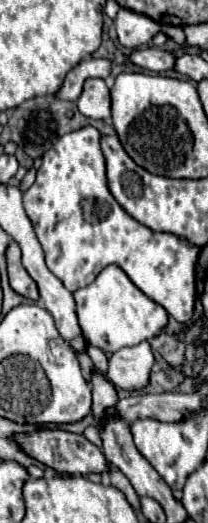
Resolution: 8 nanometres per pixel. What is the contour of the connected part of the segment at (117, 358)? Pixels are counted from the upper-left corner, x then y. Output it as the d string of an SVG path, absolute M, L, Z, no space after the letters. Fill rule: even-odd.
M149 341L135 347L119 349L109 357L109 381L125 391L139 391L149 385L149 373L153 367L153 353Z

